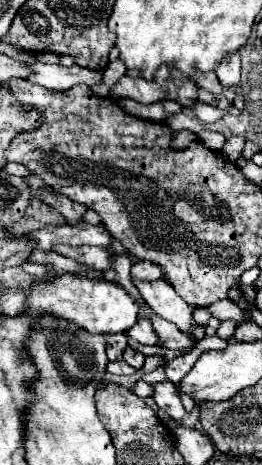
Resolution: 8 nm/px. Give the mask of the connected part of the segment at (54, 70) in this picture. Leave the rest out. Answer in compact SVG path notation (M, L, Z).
M34 62L30 66L30 70L34 72L34 76L30 76L28 80L34 84L40 84L44 88L50 90L68 90L76 84L86 84L86 86L94 86L102 82L102 72L90 70L90 68L82 68L82 66L60 66L60 64L44 64L44 62Z

